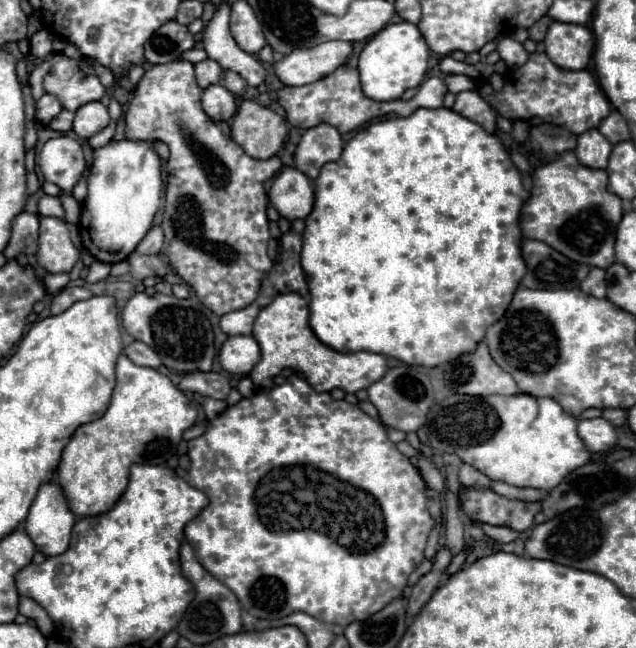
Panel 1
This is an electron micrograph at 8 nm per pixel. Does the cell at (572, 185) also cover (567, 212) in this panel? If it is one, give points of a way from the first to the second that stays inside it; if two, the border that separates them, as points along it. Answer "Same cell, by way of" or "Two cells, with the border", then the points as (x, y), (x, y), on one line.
Same cell, by way of (579, 204)

